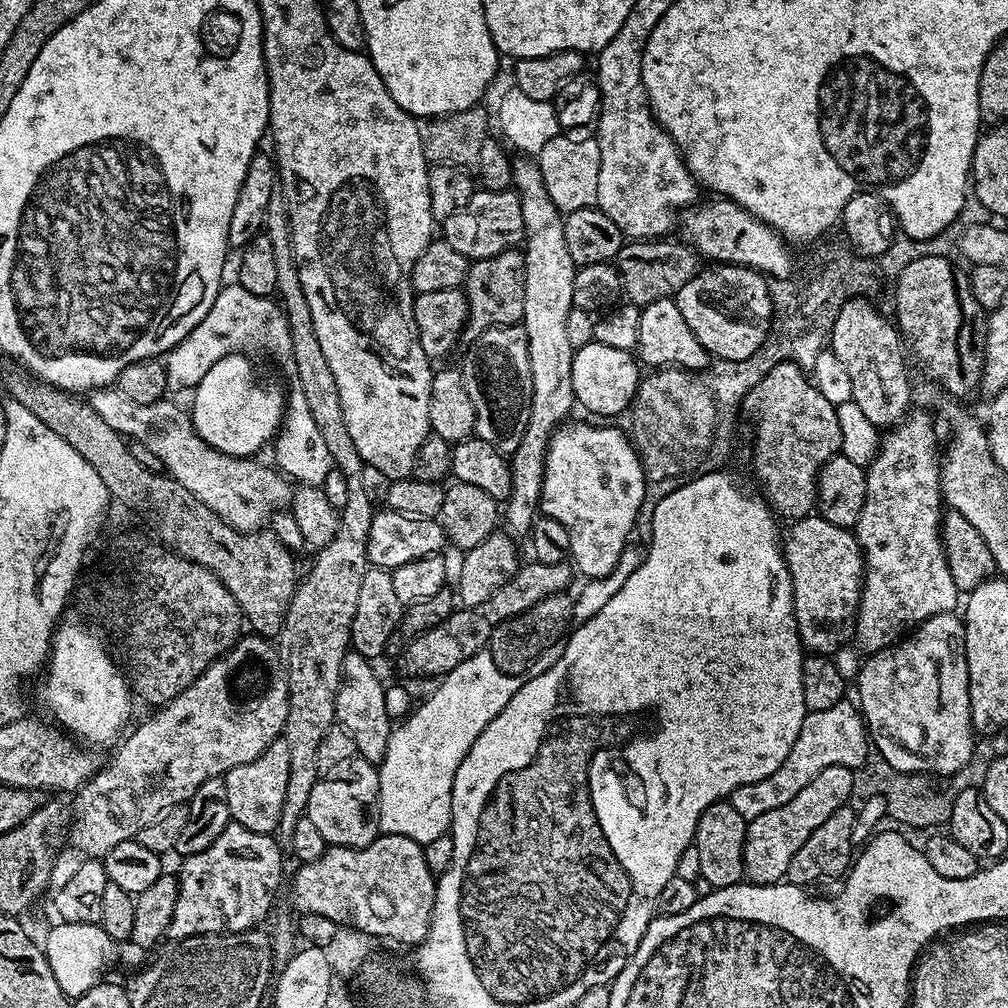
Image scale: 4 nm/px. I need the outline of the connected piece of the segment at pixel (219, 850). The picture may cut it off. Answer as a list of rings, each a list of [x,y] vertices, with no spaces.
[[[230,822],[206,850],[183,857],[184,865],[178,871],[177,904],[167,939],[175,942],[215,932],[245,932],[263,925],[263,920],[269,919],[268,911],[284,876],[284,856],[275,839],[275,835],[258,834]]]

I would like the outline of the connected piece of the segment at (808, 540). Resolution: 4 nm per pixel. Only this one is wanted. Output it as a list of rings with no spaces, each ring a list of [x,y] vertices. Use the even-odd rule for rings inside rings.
[[[802,516],[791,521],[792,529],[782,536],[782,551],[792,576],[792,601],[800,642],[812,654],[836,654],[856,631],[856,615],[860,609],[860,590],[864,587],[864,553],[856,541],[855,531],[834,526],[819,516]]]

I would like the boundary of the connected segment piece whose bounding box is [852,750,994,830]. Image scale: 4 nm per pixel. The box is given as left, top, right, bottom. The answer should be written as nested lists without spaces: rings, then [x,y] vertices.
[[[973,751],[972,760],[966,766],[962,766],[962,770],[958,770],[951,776],[943,778],[935,774],[925,774],[923,772],[899,772],[894,770],[894,766],[890,766],[890,762],[879,758],[869,758],[865,760],[864,765],[854,772],[853,793],[857,797],[865,798],[870,795],[881,795],[886,800],[888,807],[887,815],[894,818],[900,824],[905,824],[908,828],[932,828],[928,830],[936,830],[939,826],[947,825],[950,814],[954,810],[954,798],[958,798],[958,794],[967,788],[983,789],[984,779],[986,778],[986,770],[990,770],[994,756],[993,753]]]

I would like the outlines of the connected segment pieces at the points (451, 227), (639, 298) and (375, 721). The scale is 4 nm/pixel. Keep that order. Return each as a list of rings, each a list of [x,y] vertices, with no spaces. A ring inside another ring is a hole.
[[[483,190],[473,191],[470,202],[458,210],[458,214],[450,214],[442,222],[442,239],[458,254],[462,254],[469,260],[485,260],[491,256],[497,256],[509,247],[512,235],[517,235],[518,229],[523,225],[524,219],[520,213],[520,197],[515,191],[485,192]]]
[[[653,238],[625,243],[615,258],[614,267],[620,274],[623,295],[628,295],[633,305],[643,306],[655,300],[675,297],[676,292],[698,271],[698,254],[689,244],[672,238]]]
[[[355,650],[344,655],[342,676],[336,691],[336,720],[347,730],[350,738],[354,738],[356,755],[379,765],[392,737],[394,720],[386,712],[385,681],[382,682],[376,677],[372,664],[373,661],[369,657],[358,654]]]

